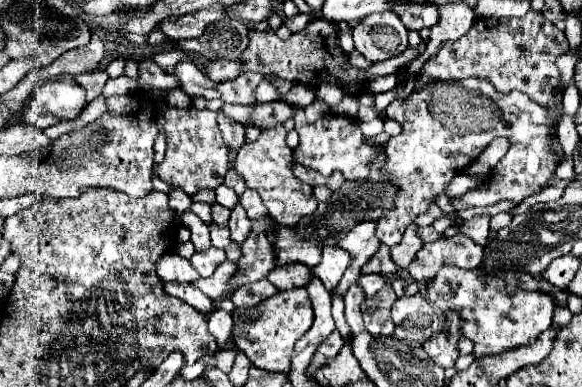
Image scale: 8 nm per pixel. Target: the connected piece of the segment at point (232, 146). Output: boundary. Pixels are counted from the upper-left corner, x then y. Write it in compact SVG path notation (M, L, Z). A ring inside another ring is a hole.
M218 112L218 126L224 138L224 144L228 146L228 170L234 170L234 158L236 152L240 150L240 146L246 142L246 132L244 126L236 120L230 120L228 116L224 116L224 112Z

